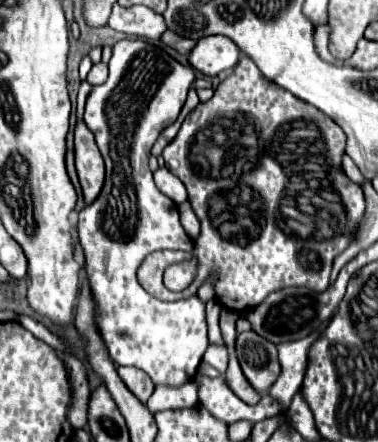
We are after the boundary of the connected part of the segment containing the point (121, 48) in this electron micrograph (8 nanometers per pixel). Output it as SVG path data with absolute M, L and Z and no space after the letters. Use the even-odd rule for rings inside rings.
M125 38L125 40L121 40L121 42L117 42L117 44L113 46L113 56L111 56L111 60L109 60L109 78L107 78L107 82L105 82L105 84L99 84L99 86L93 86L93 90L91 90L89 96L87 96L87 104L85 104L85 122L87 122L89 130L95 134L95 142L97 142L97 146L99 146L99 150L101 150L101 156L103 156L103 160L105 160L105 168L107 168L107 176L105 176L105 184L103 184L101 194L97 196L97 200L95 200L93 204L85 206L85 208L79 212L79 224L77 224L77 230L79 230L79 244L81 244L83 252L85 252L85 270L87 270L87 276L89 276L89 284L91 284L91 288L93 288L95 302L97 302L97 306L99 306L99 308L97 308L97 326L101 326L99 332L101 332L101 336L103 336L103 342L105 342L105 346L109 348L109 356L111 356L111 360L113 360L117 366L135 366L135 368L141 368L143 372L147 372L147 374L151 376L151 380L153 380L155 384L169 384L169 386L179 386L179 384L183 384L183 382L193 380L195 374L197 374L197 370L199 370L201 358L203 358L203 354L205 354L205 350L207 350L207 346L209 346L209 342L207 342L205 302L203 302L199 296L191 296L191 298L187 298L187 300L177 300L177 302L161 302L161 300L157 300L155 296L151 296L151 294L147 294L147 292L143 290L143 286L137 282L135 272L137 272L139 264L143 262L143 258L145 258L147 254L155 252L155 250L165 250L165 248L169 248L169 250L193 252L193 240L187 236L187 232L183 230L183 226L181 226L181 222L179 222L177 204L175 204L169 196L161 194L161 190L157 190L157 186L155 186L155 182L153 182L153 174L151 174L151 170L149 170L149 166L147 166L151 146L155 144L155 140L157 140L157 136L161 134L161 130L165 130L169 124L173 124L173 122L177 120L177 116L179 116L179 112L181 112L181 108L183 108L183 104L185 104L187 92L189 92L189 88L191 88L191 84L193 84L193 80L195 80L195 74L193 74L193 68L191 68L191 66L179 64L179 62L177 62L175 58L171 58L165 50L155 48L155 44L151 44L151 42L145 42L145 40L141 40L141 38Z

